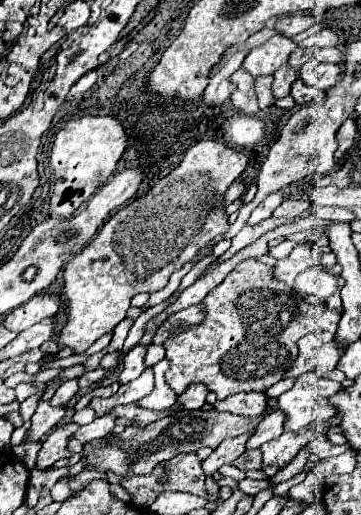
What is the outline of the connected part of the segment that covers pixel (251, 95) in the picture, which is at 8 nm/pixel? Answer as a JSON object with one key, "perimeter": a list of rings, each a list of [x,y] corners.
{"perimeter":[[[240,68],[232,76],[232,82],[236,84],[236,90],[232,92],[232,104],[248,116],[256,114],[258,112],[258,98],[254,92],[254,78],[246,70]]]}

